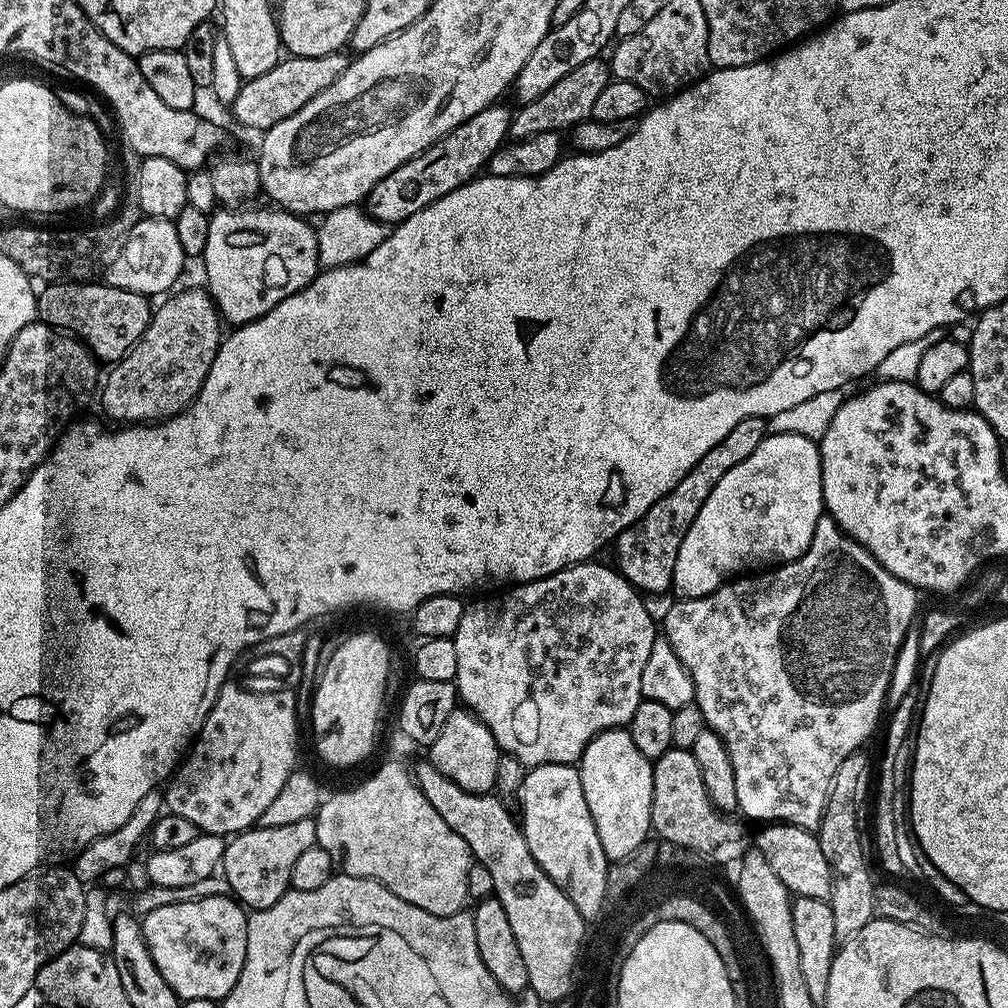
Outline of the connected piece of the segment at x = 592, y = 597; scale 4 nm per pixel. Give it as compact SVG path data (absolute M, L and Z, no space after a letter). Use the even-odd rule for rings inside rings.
M585 562L583 564L572 564L568 568L558 570L554 574L550 574L541 580L529 580L527 584L518 584L509 587L501 596L488 596L485 600L476 600L473 604L469 603L462 614L462 622L458 622L458 630L456 635L452 637L454 642L454 651L458 654L458 674L455 678L456 694L459 703L467 708L469 712L476 715L486 727L490 730L490 734L494 734L494 738L498 742L501 753L513 756L522 761L525 766L535 766L537 764L571 764L575 765L579 761L580 755L586 750L589 742L595 738L599 732L605 732L608 728L623 728L628 725L630 718L634 718L634 710L638 710L642 699L640 691L642 690L642 670L646 667L646 658L650 658L650 646L654 646L654 642L658 638L658 624L652 619L652 615L646 610L644 605L645 597L637 590L637 588L624 577L623 574L615 567L607 568L604 564L596 564L597 562Z

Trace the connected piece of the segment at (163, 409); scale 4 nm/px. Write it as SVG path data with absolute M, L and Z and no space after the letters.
M201 287L180 291L157 305L139 342L111 367L100 386L103 392L112 392L108 400L116 404L124 400L124 412L152 416L152 423L176 416L191 405L206 380L222 339L222 317L207 291Z

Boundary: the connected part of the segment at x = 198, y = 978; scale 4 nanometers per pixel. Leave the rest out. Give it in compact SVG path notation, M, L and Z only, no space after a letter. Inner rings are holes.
M231 895L161 906L144 914L142 923L150 958L181 1001L206 998L220 1002L230 994L246 962L248 933L245 909Z

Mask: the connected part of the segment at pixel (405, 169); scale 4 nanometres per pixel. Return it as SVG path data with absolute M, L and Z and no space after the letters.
M504 102L478 110L474 118L450 130L450 134L431 144L425 152L410 158L410 162L398 166L398 170L386 174L386 178L382 178L366 198L367 214L384 225L395 226L410 218L410 214L418 214L418 210L450 194L450 190L458 190L458 186L475 180L487 169L494 153L509 139L513 115L513 109L508 109Z

